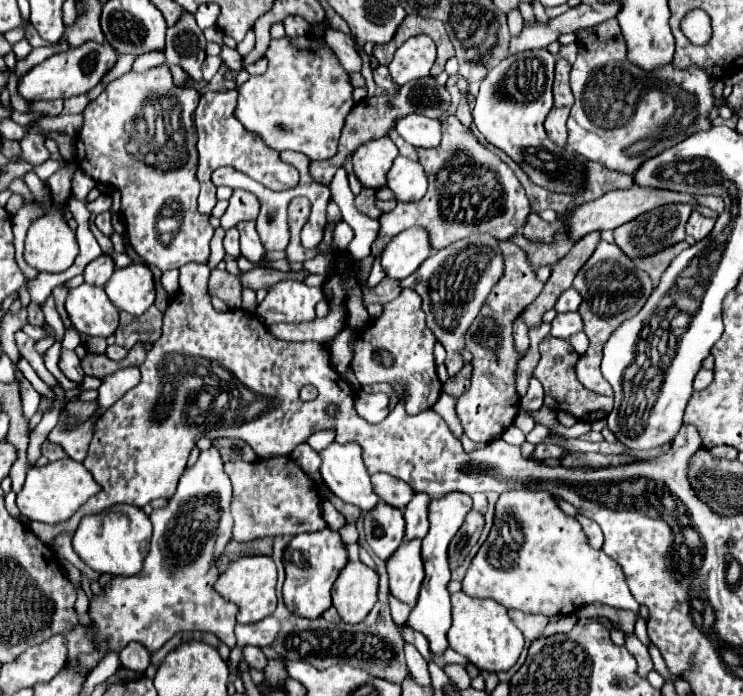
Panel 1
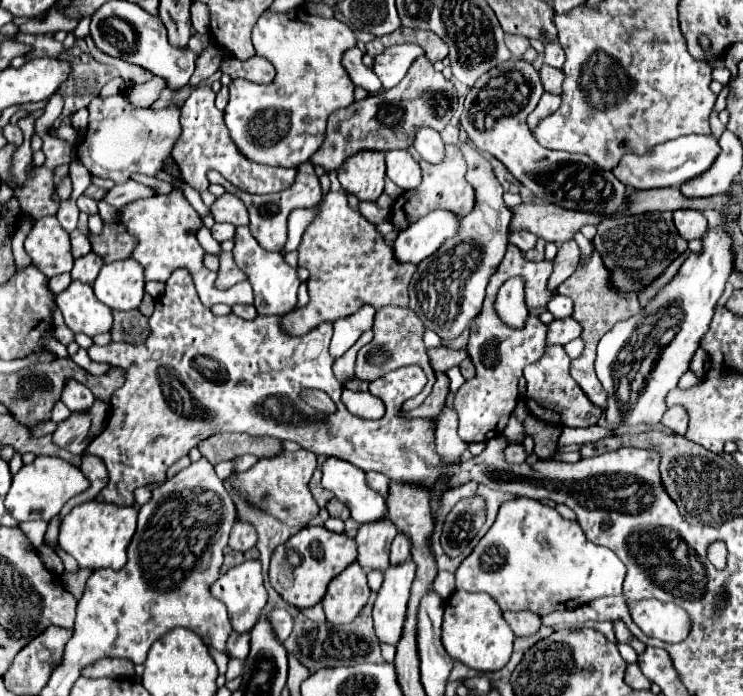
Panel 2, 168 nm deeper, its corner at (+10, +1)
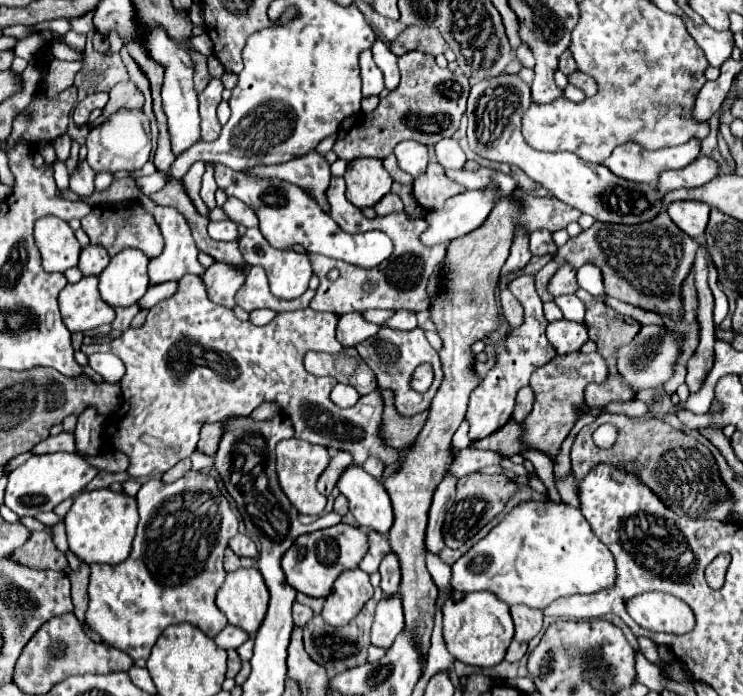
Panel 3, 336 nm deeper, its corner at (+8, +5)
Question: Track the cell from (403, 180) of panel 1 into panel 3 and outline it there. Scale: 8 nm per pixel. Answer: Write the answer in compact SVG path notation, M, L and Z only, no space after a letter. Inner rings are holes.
M400 142L394 148L394 156L398 160L398 166L408 172L412 178L418 178L424 174L426 164L428 164L428 150L424 144L416 142Z

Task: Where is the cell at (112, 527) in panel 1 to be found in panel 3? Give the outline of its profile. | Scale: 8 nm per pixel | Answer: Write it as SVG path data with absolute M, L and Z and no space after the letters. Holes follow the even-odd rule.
M108 488L82 492L74 498L72 508L66 518L66 536L70 550L86 564L120 564L128 558L136 524L138 524L138 506L136 498L116 494Z

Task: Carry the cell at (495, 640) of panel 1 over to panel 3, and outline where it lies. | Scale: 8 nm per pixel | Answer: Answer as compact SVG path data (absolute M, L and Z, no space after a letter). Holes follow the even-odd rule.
M452 592L442 606L442 612L444 642L456 660L480 668L490 668L504 660L504 654L514 638L514 624L508 604L488 592Z

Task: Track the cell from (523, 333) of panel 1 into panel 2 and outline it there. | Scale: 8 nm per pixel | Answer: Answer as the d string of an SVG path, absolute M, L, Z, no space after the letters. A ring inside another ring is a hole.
M514 276L502 284L496 300L496 312L510 326L522 328L528 316L528 308L524 302L524 278Z

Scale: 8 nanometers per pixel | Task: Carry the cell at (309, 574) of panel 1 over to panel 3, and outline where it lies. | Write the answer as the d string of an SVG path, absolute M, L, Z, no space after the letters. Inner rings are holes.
M338 524L332 528L324 528L324 530L316 530L316 532L298 536L296 542L282 556L280 564L284 570L286 582L294 590L308 594L312 598L318 598L318 596L328 596L334 580L344 570L356 568L360 564L360 560L364 558L366 550L368 550L368 544L366 544L364 530L360 530L356 526L348 526L348 524Z

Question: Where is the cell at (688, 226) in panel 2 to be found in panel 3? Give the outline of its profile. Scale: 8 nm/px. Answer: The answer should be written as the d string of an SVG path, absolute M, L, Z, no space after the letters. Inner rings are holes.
M674 202L668 206L668 214L672 222L692 238L704 236L710 206L702 202Z

